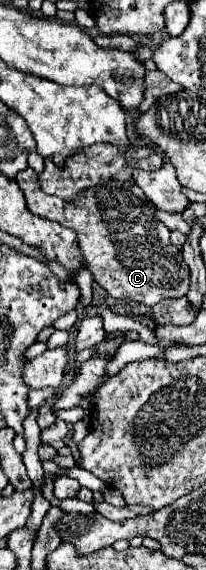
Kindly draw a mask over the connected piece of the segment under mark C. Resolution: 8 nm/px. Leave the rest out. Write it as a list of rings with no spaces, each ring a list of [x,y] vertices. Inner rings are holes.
[[[32,168],[18,172],[16,182],[26,196],[28,210],[32,214],[46,218],[46,220],[54,220],[78,234],[78,244],[80,244],[80,252],[86,260],[86,266],[92,272],[94,280],[106,290],[108,296],[112,296],[116,300],[124,300],[124,302],[146,304],[146,306],[154,306],[166,298],[186,296],[186,292],[190,288],[190,268],[182,260],[182,252],[176,246],[172,246],[170,230],[162,222],[158,222],[158,218],[156,218],[158,208],[154,208],[154,204],[140,192],[138,186],[100,184],[100,188],[90,188],[88,192],[82,192],[76,202],[68,204],[64,200],[58,200],[56,196],[44,194],[38,184],[38,174]]]

